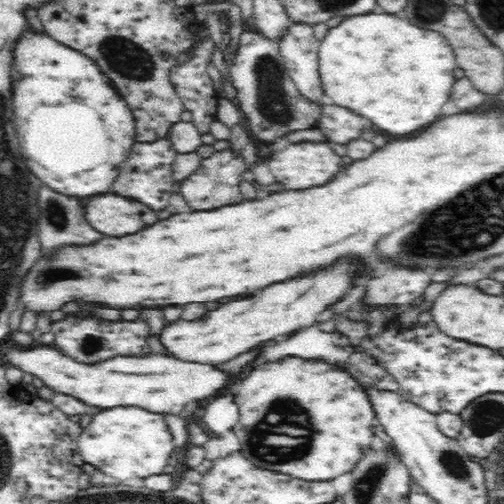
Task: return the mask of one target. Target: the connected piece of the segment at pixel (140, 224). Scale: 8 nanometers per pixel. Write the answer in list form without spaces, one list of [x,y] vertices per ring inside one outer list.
[[[104,194],[94,196],[86,206],[88,222],[108,236],[126,236],[158,222],[156,212],[132,198]]]

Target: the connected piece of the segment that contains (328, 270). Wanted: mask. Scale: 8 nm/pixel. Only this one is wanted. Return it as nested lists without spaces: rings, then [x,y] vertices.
[[[340,256],[330,266],[300,274],[296,278],[282,280],[268,288],[262,288],[256,296],[228,302],[218,310],[212,310],[198,322],[176,322],[164,330],[162,342],[178,360],[202,362],[202,364],[222,364],[232,360],[250,348],[276,340],[280,336],[290,336],[302,328],[318,322],[318,316],[330,306],[338,304],[358,283],[365,282],[370,272],[370,264],[364,264],[360,256]]]

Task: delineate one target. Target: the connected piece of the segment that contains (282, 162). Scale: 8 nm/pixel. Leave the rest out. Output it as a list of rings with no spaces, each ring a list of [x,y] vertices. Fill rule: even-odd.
[[[325,140],[290,144],[268,162],[278,182],[288,188],[322,186],[342,170],[342,158]]]

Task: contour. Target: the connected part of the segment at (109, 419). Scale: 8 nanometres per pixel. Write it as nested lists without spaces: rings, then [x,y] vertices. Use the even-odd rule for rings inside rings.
[[[138,407],[104,410],[86,426],[78,439],[84,462],[104,472],[107,481],[123,485],[132,478],[147,479],[164,474],[166,465],[176,460],[172,435],[160,413],[140,410]]]

